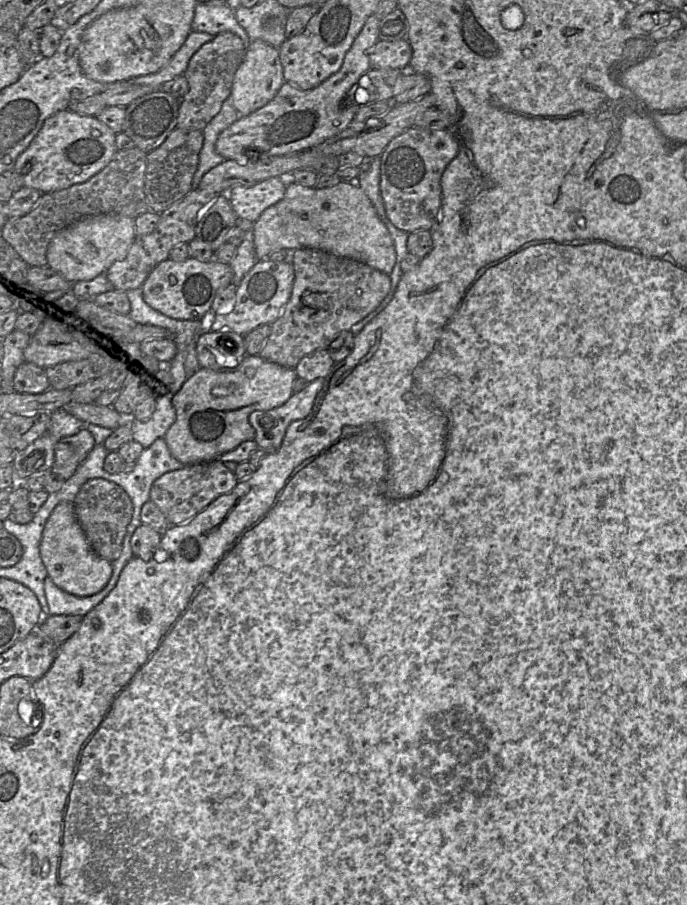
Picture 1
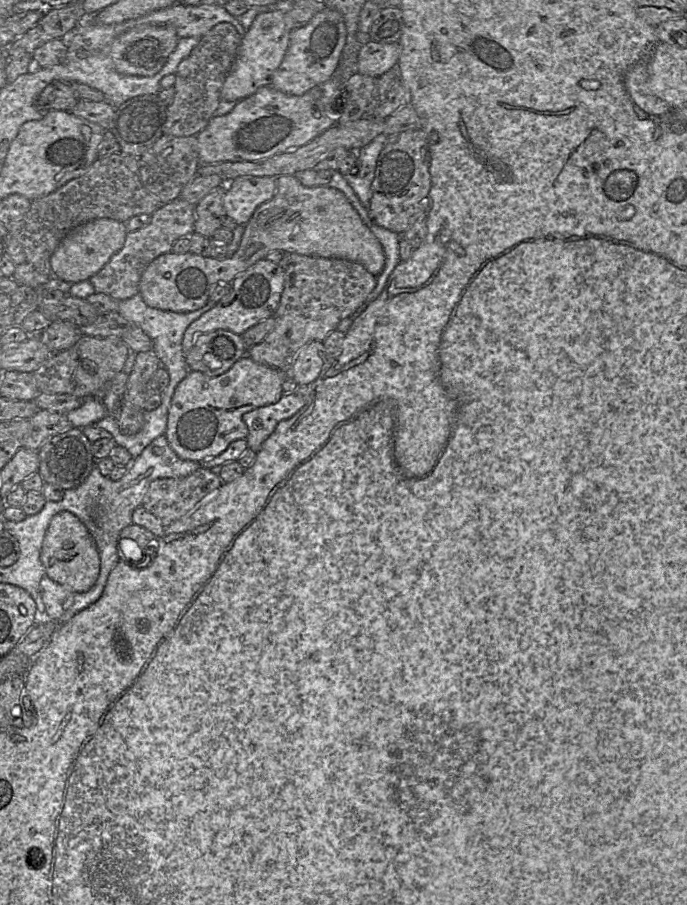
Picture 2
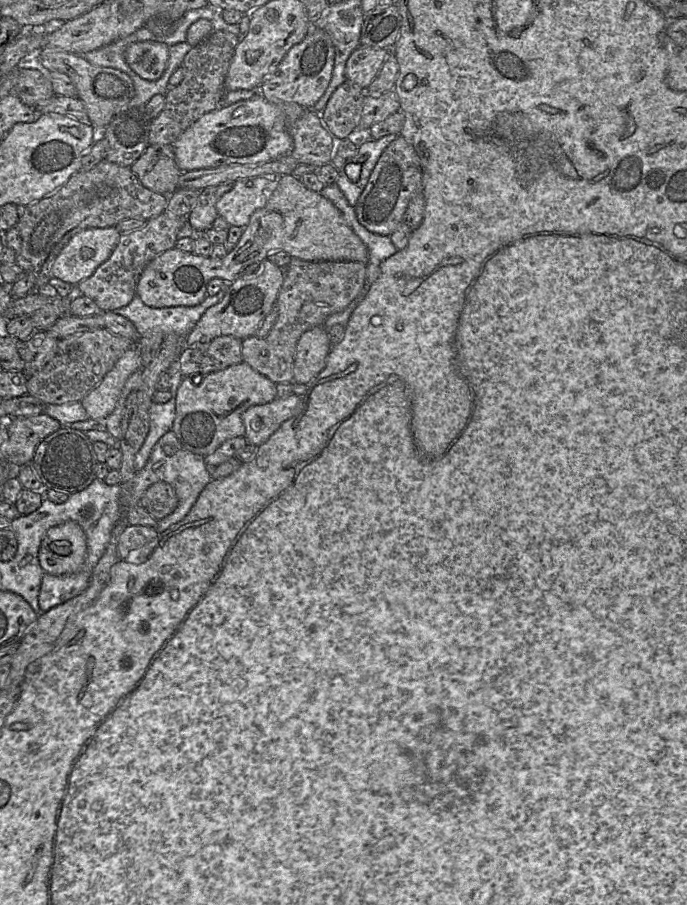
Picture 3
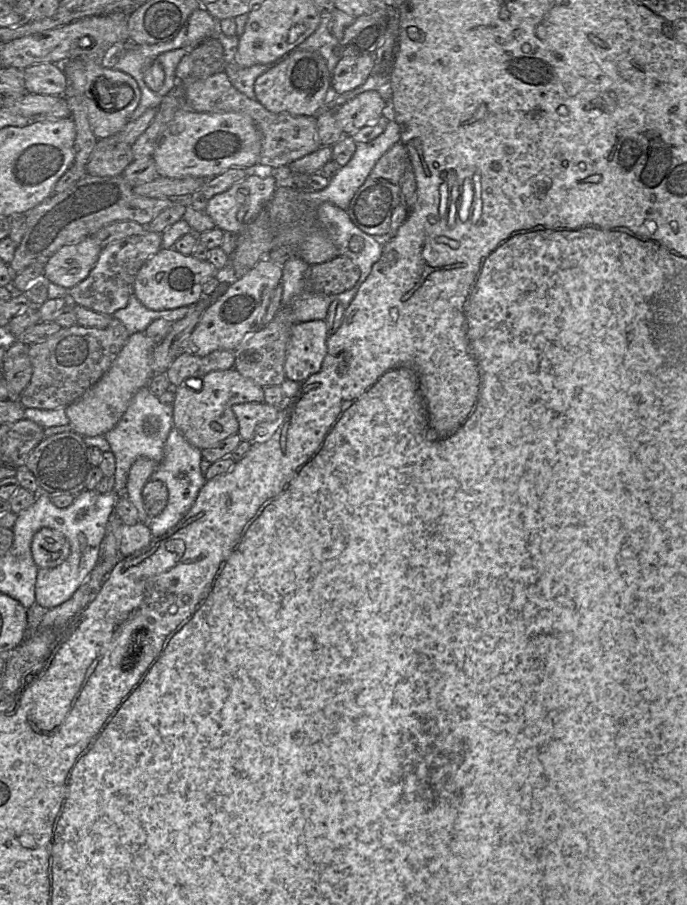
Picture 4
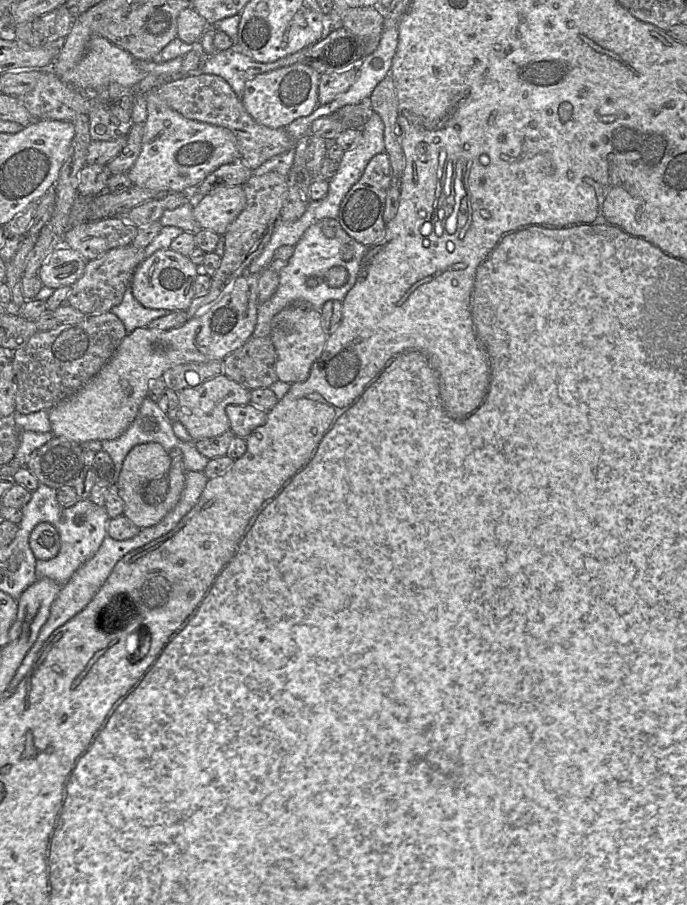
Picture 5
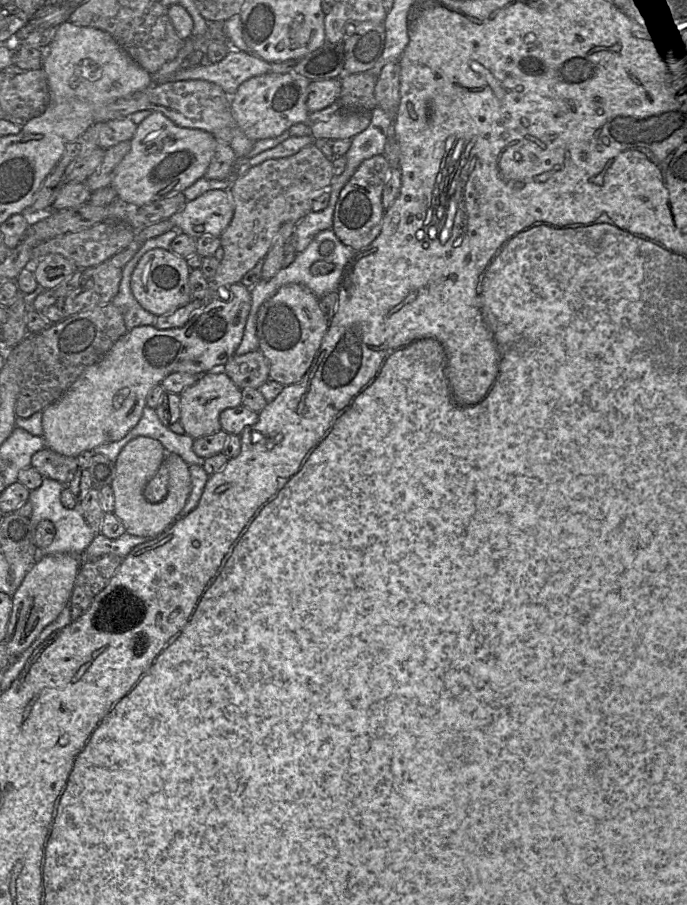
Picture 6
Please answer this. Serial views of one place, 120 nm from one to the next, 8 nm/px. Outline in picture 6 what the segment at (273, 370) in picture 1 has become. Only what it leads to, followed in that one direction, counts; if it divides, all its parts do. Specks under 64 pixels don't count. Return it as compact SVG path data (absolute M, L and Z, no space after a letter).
M211 370L202 374L196 383L185 388L180 394L180 418L187 435L193 439L215 434L220 431L220 413L227 409L242 405L241 389L222 370Z

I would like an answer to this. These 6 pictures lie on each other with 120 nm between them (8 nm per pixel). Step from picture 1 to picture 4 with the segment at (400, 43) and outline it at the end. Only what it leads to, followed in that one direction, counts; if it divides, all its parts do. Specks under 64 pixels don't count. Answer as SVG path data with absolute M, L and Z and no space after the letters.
M373 54L340 59L331 74L331 92L337 96L349 93L362 85L374 72Z

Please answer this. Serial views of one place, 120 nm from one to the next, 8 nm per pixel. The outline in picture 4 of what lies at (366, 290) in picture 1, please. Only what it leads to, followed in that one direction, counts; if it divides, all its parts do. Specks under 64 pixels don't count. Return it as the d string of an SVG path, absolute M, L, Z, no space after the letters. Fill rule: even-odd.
M345 256L309 266L305 292L336 295L351 289L360 277L359 268ZM283 306L276 313L274 319L268 324L263 324L247 335L233 350L236 369L242 376L250 378L261 387L270 385L281 386L286 379L284 362L286 349L294 321L294 314L290 307Z

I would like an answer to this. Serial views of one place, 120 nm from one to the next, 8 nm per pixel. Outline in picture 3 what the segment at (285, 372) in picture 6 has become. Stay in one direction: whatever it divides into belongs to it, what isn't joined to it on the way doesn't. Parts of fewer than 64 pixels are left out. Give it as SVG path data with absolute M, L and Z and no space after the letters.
M315 326L305 331L296 344L293 363L293 382L307 384L325 367L331 350L327 330Z

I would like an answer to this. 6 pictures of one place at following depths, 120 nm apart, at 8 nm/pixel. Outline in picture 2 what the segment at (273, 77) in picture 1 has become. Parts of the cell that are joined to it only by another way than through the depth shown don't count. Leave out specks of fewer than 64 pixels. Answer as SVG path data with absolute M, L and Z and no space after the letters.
M285 6L261 12L245 30L237 57L223 83L221 99L240 101L254 94L260 87L270 85L275 71L287 52L292 31L286 26L284 14Z

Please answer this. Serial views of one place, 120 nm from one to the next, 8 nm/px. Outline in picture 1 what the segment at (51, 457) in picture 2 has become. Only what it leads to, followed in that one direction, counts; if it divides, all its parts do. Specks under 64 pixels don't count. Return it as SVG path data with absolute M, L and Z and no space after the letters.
M86 427L75 435L63 437L55 445L54 463L50 471L63 480L69 479L94 446L94 438Z

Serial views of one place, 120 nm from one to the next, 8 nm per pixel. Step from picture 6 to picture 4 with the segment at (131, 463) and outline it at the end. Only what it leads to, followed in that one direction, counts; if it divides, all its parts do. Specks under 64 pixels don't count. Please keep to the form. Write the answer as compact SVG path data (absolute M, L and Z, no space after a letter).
M146 457L137 458L132 464L125 489L125 496L133 503L139 513L139 523L147 523L150 516L143 501L143 488L156 470L158 463Z

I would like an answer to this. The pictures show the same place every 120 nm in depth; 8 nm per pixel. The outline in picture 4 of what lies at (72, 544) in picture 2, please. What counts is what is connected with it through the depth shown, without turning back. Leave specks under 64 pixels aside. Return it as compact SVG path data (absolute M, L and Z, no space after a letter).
M44 527L34 534L31 551L39 568L54 568L68 558L70 544L61 532Z

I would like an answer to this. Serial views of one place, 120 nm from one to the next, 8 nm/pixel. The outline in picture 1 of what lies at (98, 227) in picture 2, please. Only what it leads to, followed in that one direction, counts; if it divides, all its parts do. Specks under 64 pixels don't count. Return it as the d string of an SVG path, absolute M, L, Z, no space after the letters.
M96 214L83 217L57 232L49 244L47 265L71 282L91 280L105 273L118 260L122 260L136 238L135 218L118 214Z

